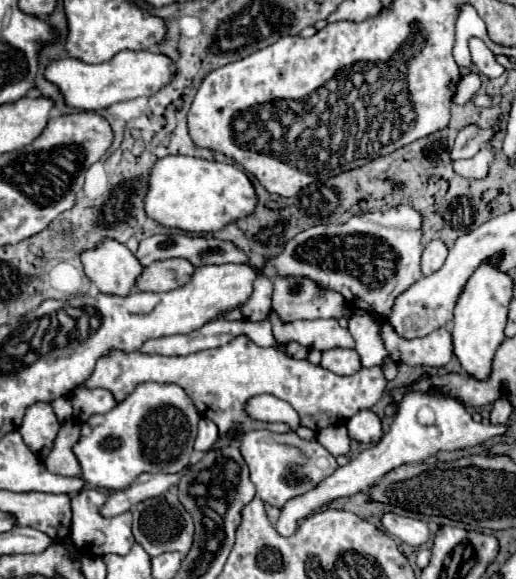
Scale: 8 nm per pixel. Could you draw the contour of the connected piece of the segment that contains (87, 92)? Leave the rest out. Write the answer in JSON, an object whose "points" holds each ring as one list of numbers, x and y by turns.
{"points":[[123,50,111,60,101,62,101,64,87,64,79,58,61,58,47,66,45,76,61,88,65,102,69,106,99,112,117,102,133,100,139,96,149,98,157,94,175,78,175,72,173,72,173,60,161,52]]}

